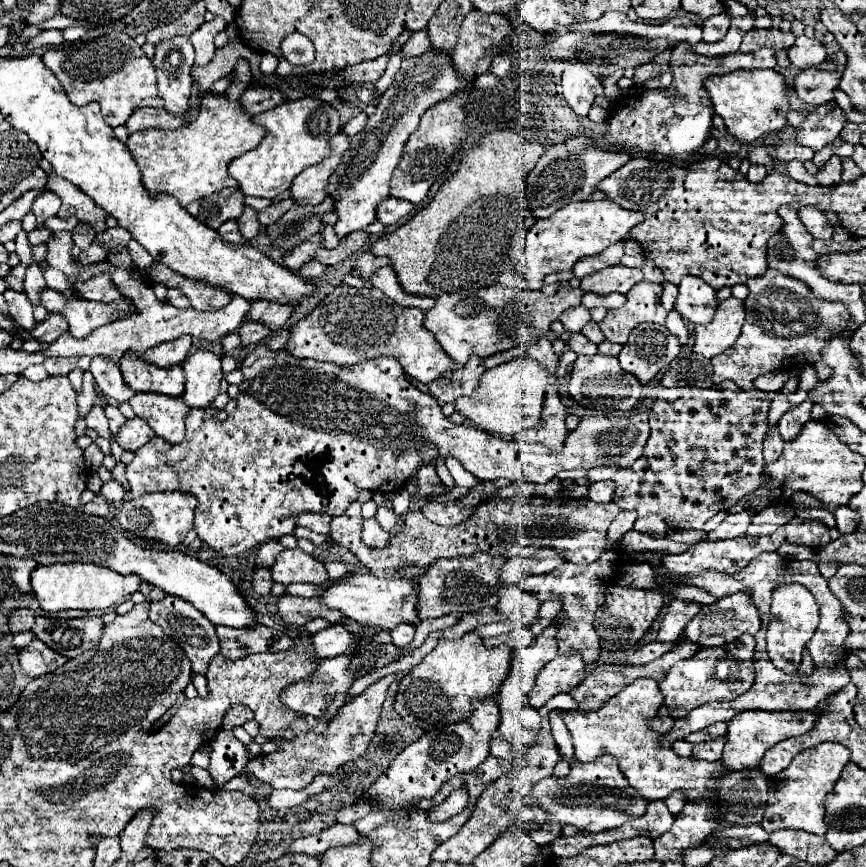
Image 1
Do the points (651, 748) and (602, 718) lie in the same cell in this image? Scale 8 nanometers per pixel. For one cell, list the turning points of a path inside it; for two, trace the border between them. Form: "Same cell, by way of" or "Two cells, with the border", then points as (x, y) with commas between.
Same cell, by way of (630, 721)

